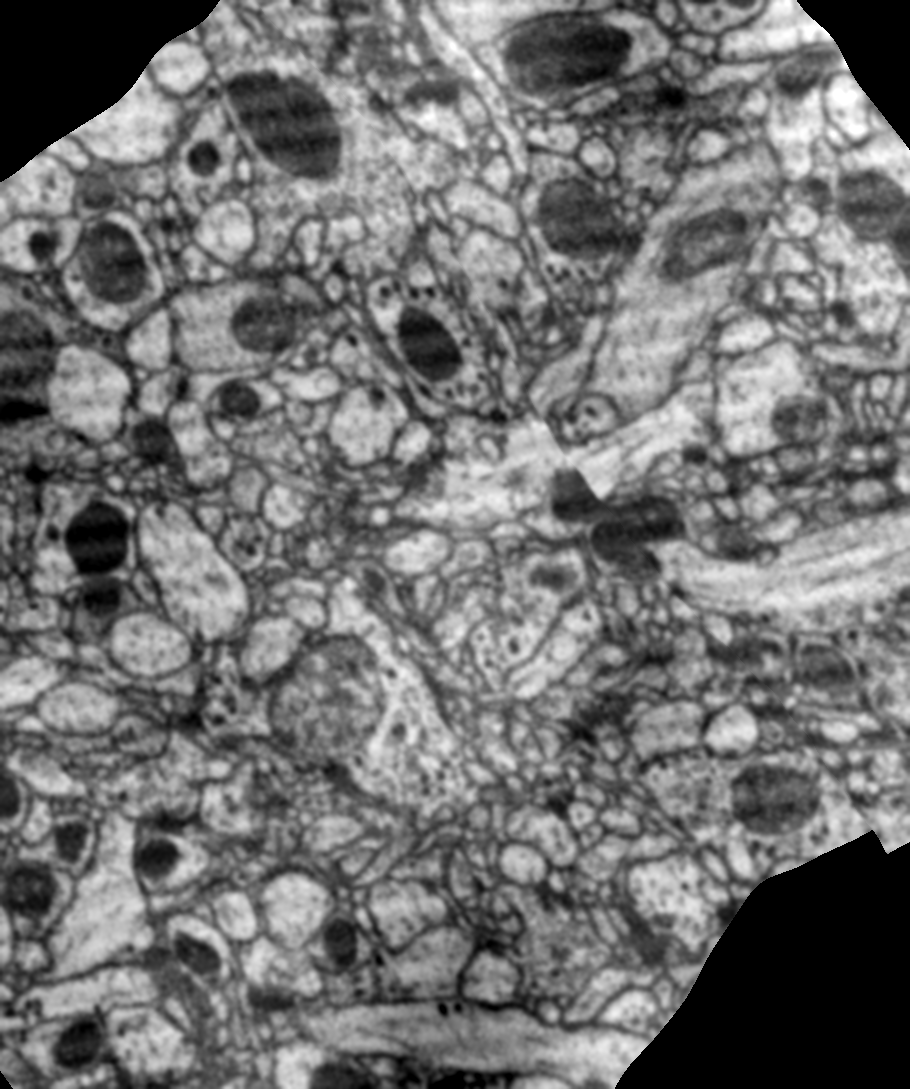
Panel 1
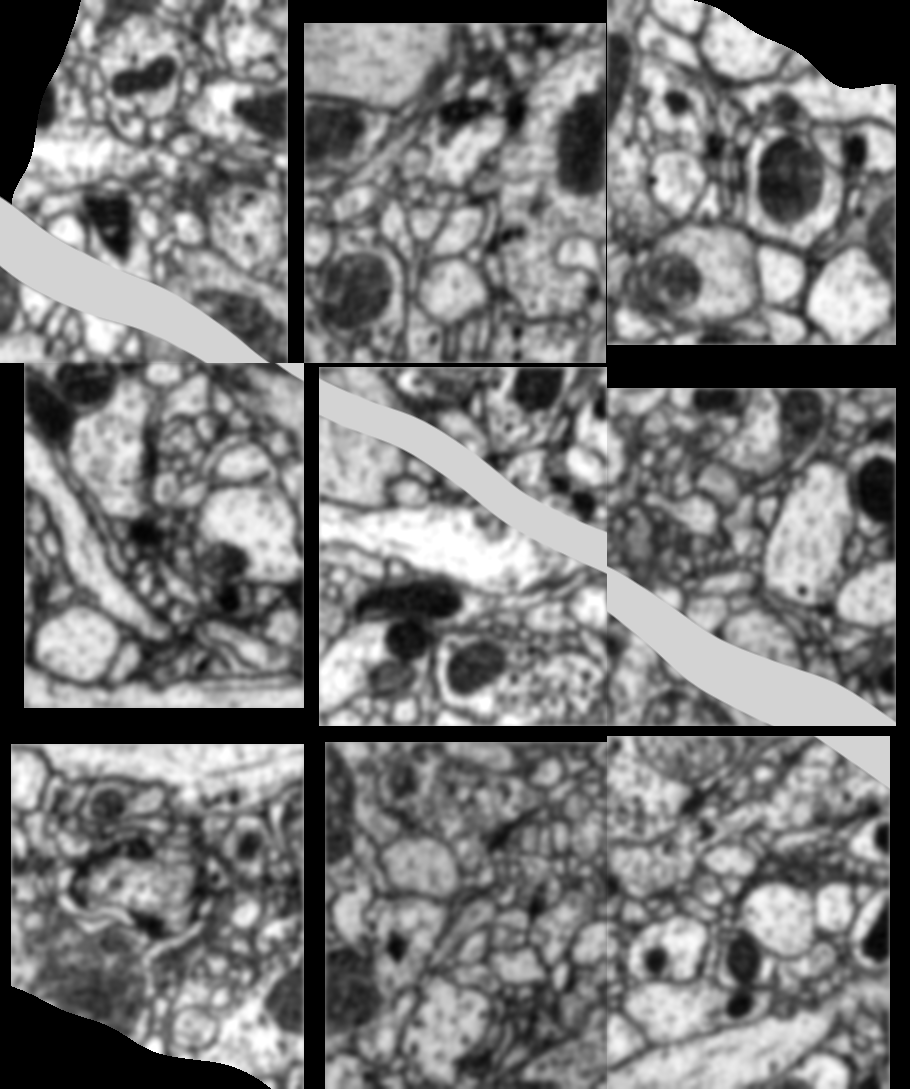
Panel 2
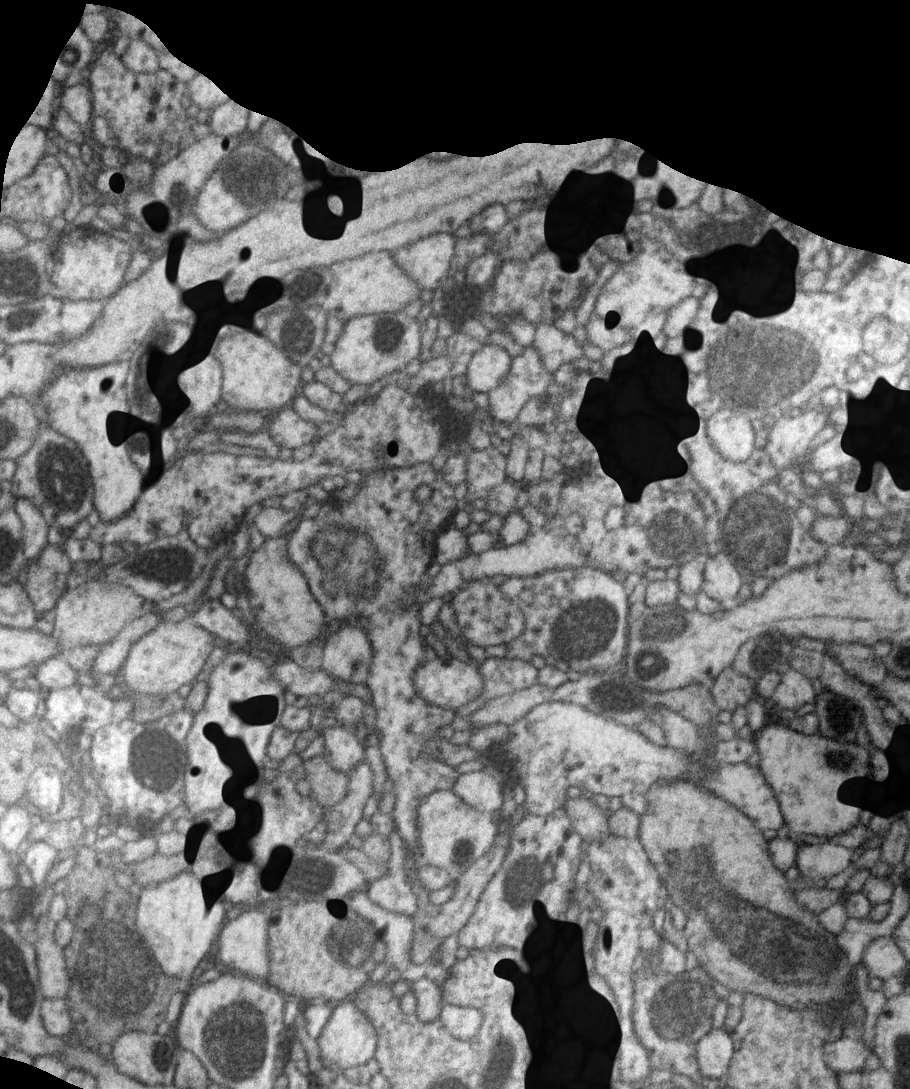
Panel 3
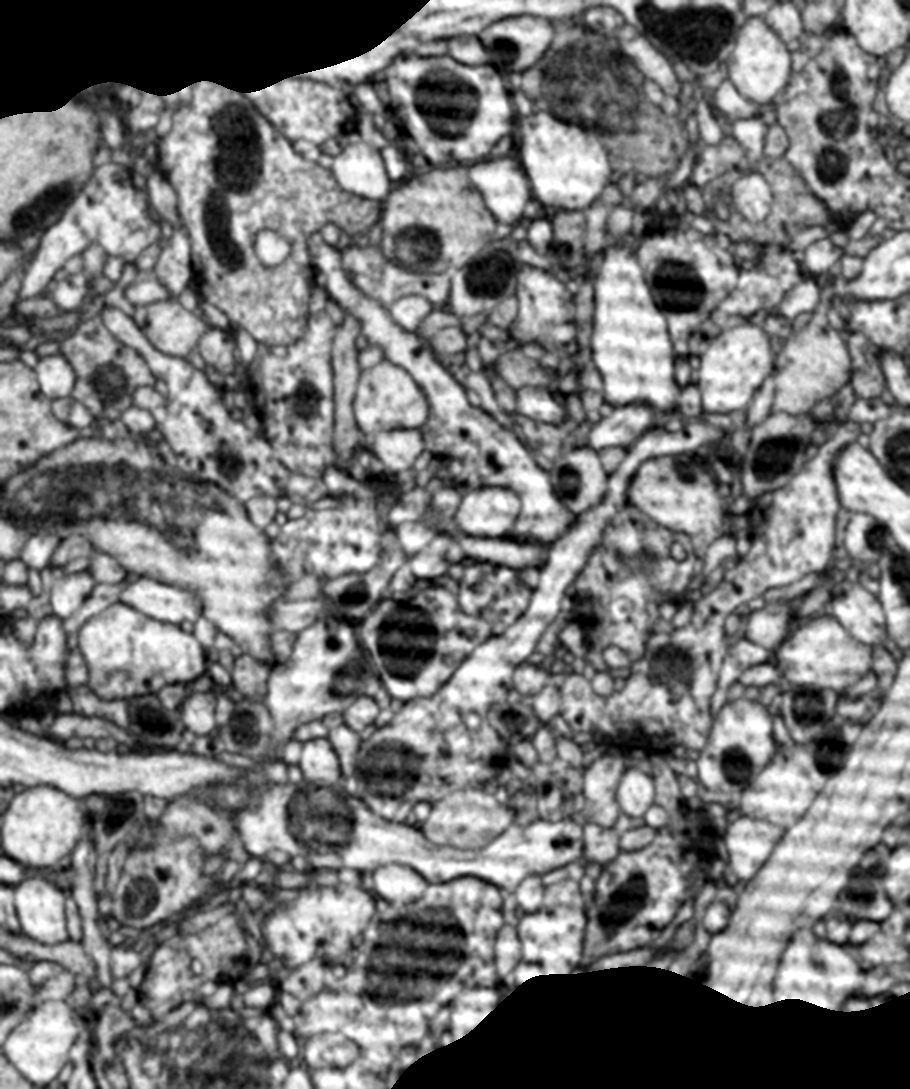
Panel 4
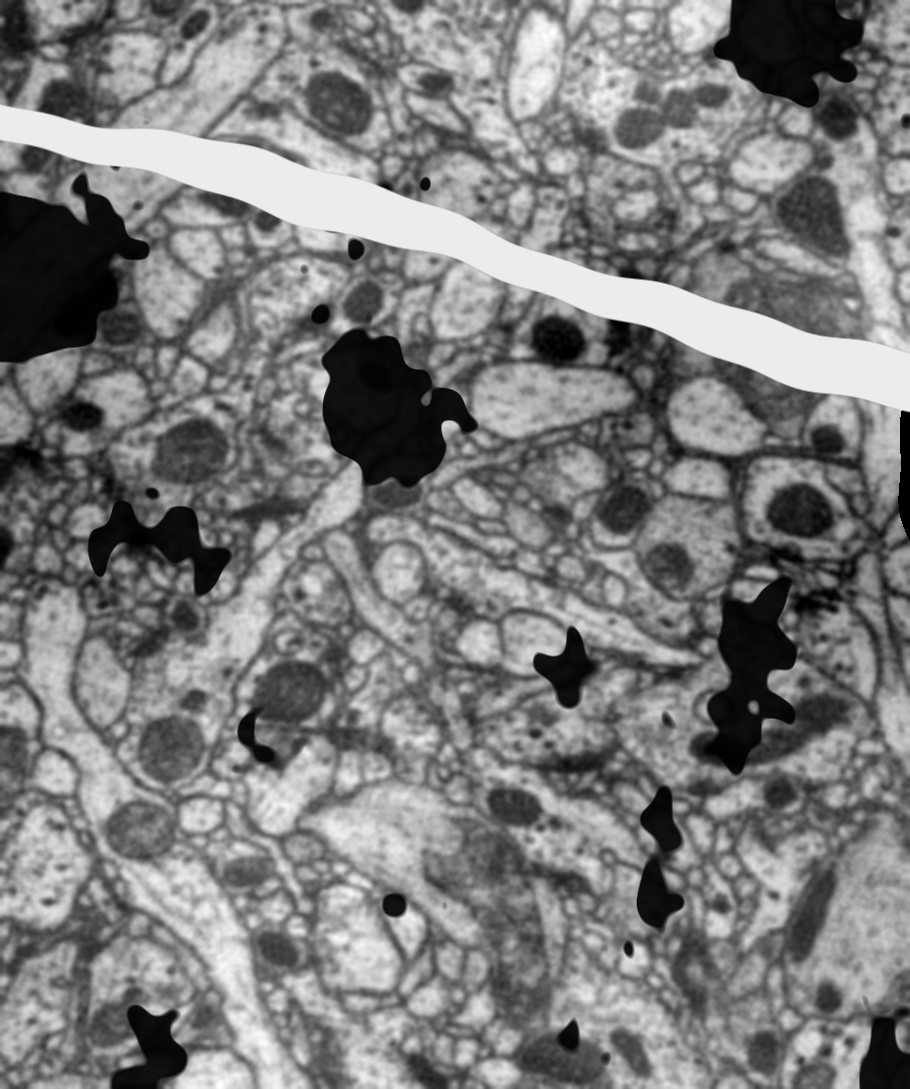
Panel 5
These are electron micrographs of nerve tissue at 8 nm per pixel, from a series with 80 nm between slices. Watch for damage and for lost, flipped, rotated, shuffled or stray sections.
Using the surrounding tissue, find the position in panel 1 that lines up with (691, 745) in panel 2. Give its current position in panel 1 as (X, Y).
(324, 714)

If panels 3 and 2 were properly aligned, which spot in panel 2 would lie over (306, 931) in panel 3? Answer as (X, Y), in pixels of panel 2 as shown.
(723, 291)

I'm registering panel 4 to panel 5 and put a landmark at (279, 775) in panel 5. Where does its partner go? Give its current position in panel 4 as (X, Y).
(329, 675)

